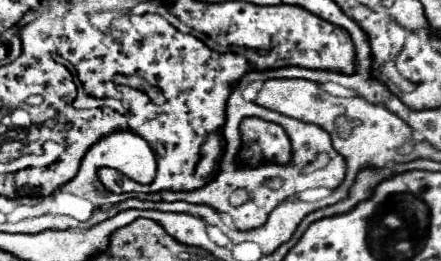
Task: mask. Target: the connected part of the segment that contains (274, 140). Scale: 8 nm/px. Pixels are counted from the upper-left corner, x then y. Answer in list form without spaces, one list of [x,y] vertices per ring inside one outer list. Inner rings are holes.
[[[248,117],[240,123],[242,145],[236,155],[238,163],[258,167],[262,163],[286,165],[292,159],[292,145],[286,131],[256,117]]]

